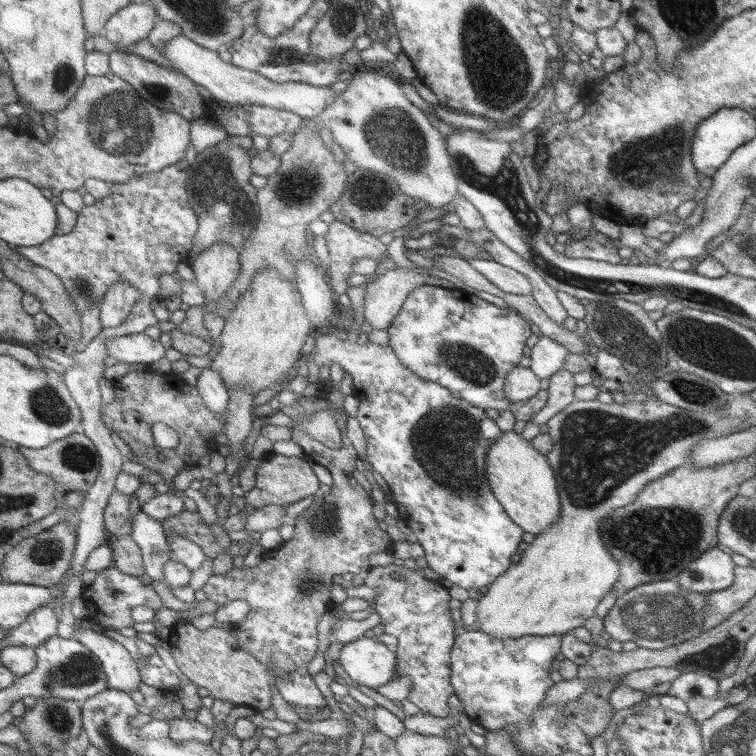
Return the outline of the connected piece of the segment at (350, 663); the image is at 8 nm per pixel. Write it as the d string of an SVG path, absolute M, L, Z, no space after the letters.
M362 638L349 644L344 644L339 656L340 664L348 676L361 686L376 689L392 682L397 674L397 656L392 649L381 644L376 638Z

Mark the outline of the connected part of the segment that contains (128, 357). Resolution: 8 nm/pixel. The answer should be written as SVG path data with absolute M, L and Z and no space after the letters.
M145 332L116 336L105 342L106 353L118 362L147 364L165 358L165 348L159 340L150 338Z

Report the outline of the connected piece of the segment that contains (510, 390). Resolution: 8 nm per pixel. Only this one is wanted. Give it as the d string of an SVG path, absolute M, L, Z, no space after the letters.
M514 367L505 378L504 394L509 404L532 398L540 390L540 379L530 367Z

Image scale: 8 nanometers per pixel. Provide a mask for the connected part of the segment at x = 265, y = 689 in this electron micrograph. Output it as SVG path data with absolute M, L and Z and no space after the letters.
M189 622L177 623L172 635L166 638L171 653L182 674L197 687L210 691L212 699L228 701L256 709L256 712L270 708L275 674L268 665L262 664L248 654L236 641L231 629L214 625L207 630L198 630Z

